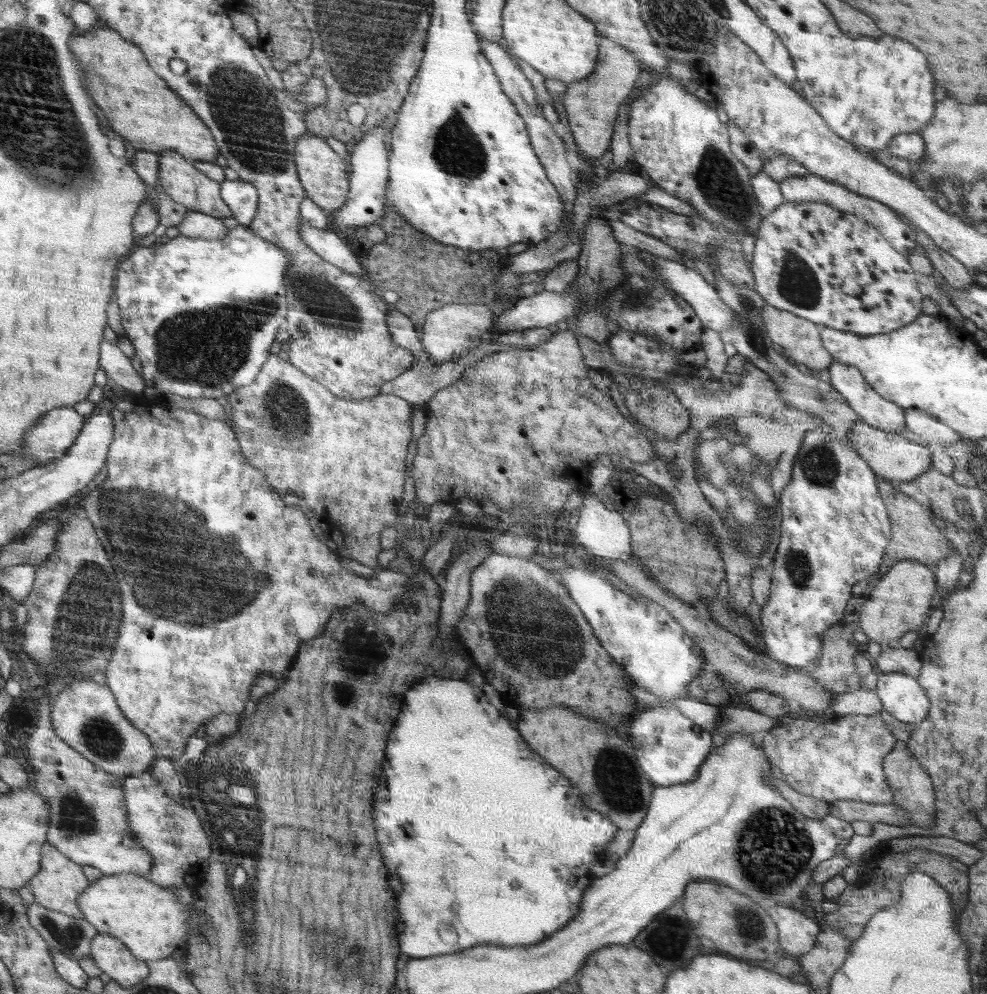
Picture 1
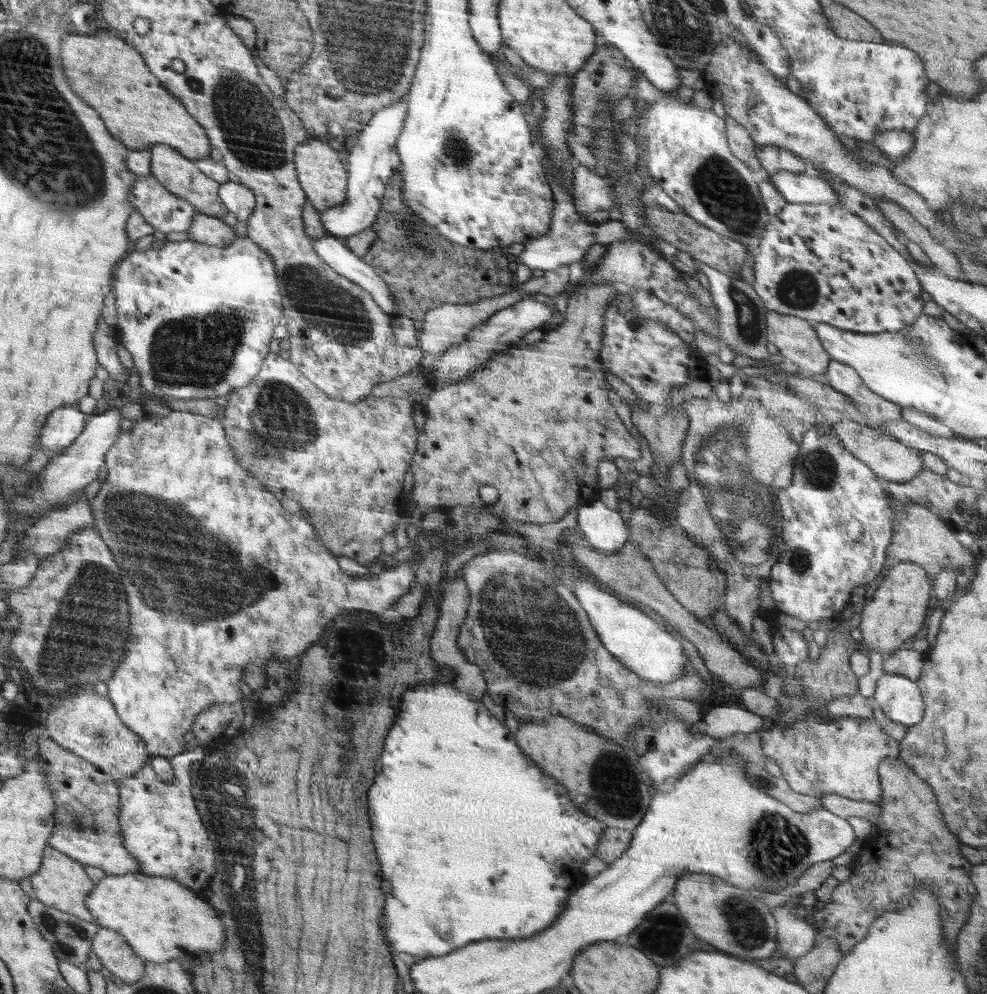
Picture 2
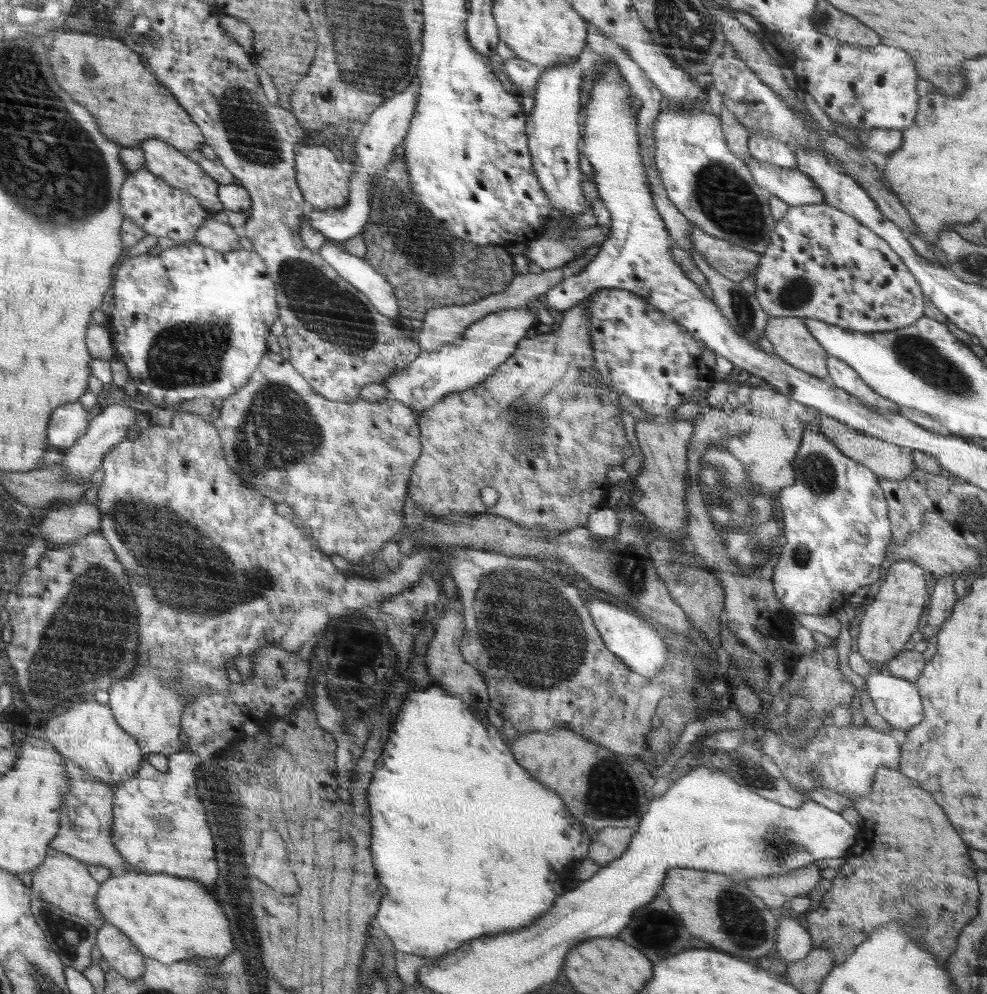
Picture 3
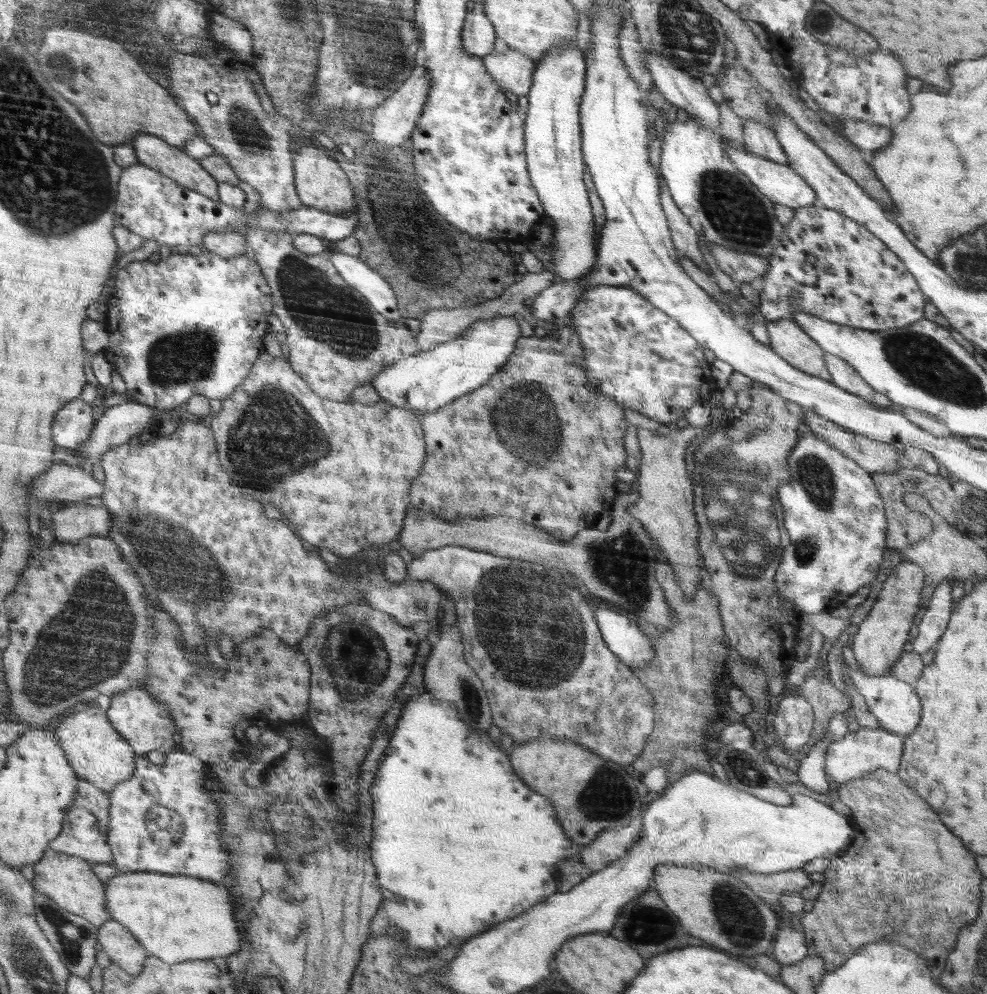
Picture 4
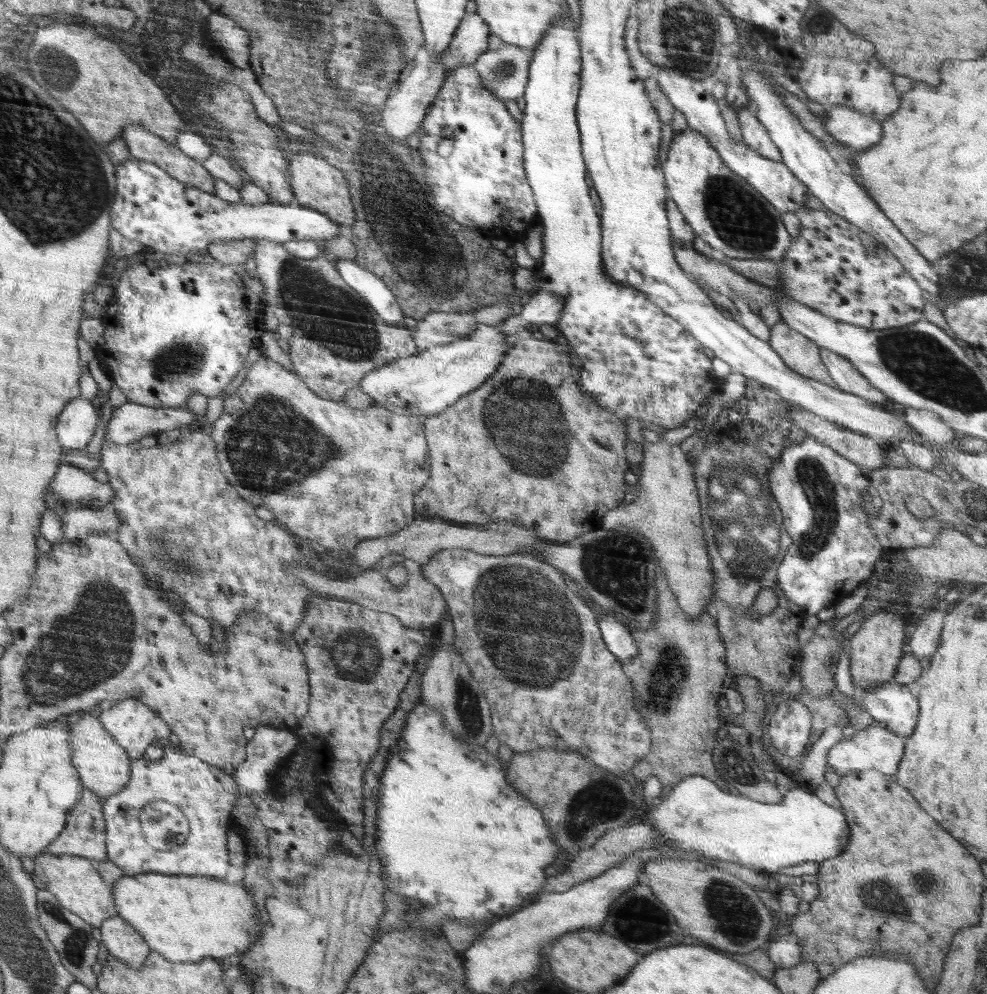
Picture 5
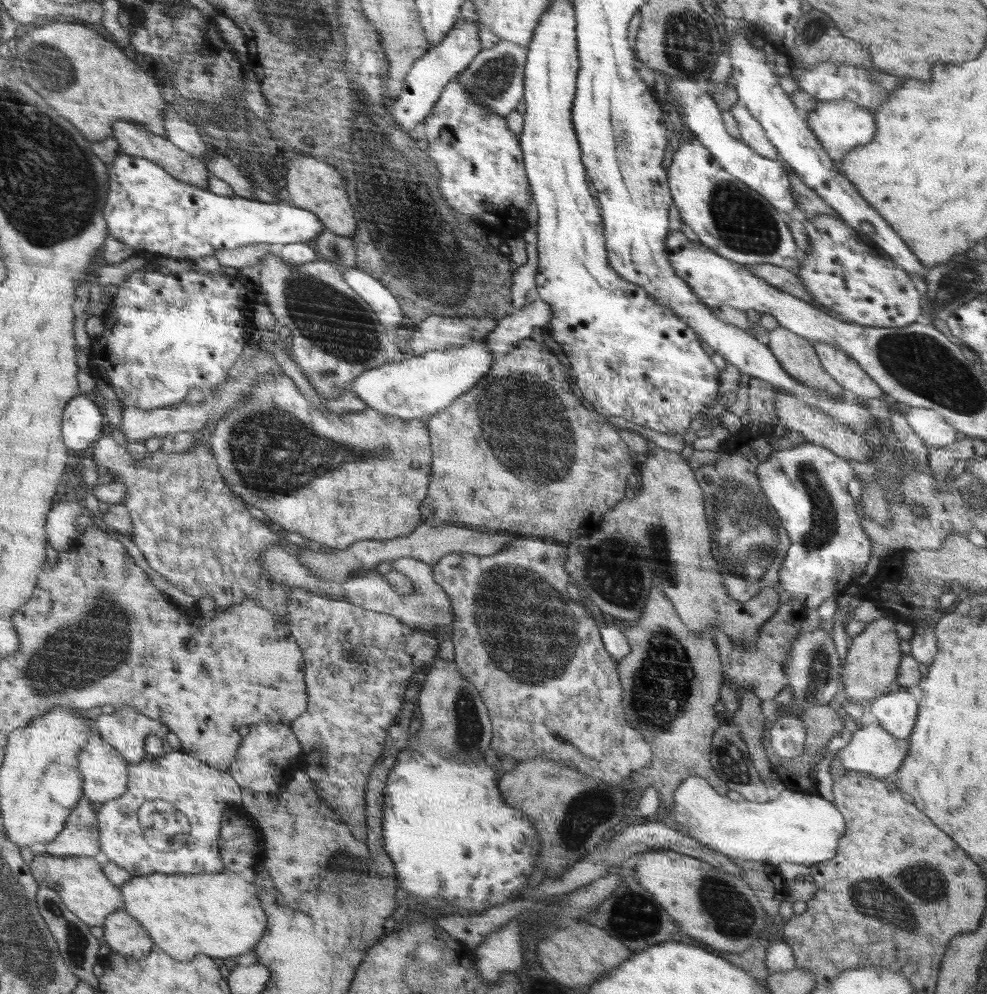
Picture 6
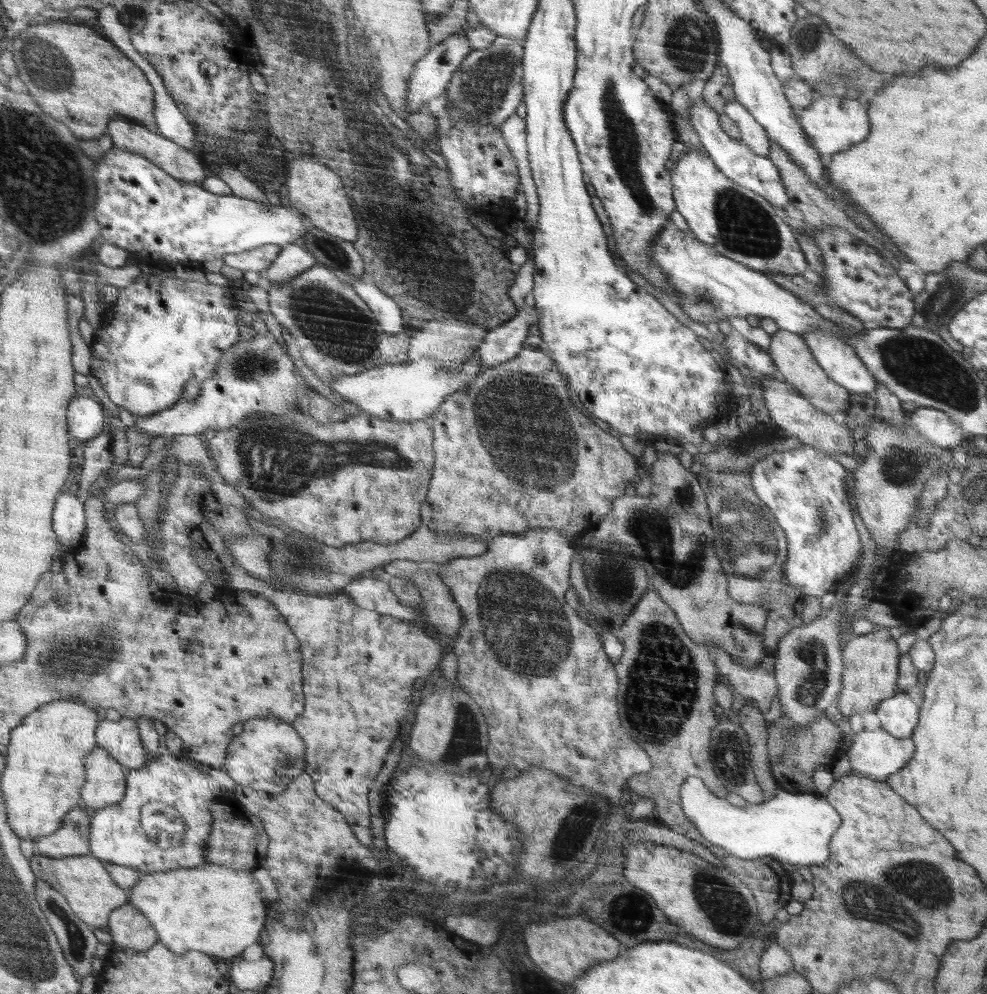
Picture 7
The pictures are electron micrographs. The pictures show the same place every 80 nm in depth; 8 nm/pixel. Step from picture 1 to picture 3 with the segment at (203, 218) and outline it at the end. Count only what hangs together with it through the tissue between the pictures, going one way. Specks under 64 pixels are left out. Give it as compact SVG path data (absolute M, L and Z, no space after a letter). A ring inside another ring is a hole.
M209 218L195 234L194 242L212 247L212 250L232 252L242 248L241 244L238 244L238 240L240 238L231 225L222 224L222 220L216 222L216 220Z

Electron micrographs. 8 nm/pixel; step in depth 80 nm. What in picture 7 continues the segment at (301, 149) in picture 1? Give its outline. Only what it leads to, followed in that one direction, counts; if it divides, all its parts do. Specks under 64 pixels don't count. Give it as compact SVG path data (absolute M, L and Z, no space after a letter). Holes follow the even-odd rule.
M297 159L286 166L286 202L296 210L302 211L310 220L310 224L327 232L336 235L338 238L348 238L348 242L356 240L356 226L354 222L354 211L350 206L350 199L346 198L344 184L340 182L340 176L330 168L318 164L310 159Z

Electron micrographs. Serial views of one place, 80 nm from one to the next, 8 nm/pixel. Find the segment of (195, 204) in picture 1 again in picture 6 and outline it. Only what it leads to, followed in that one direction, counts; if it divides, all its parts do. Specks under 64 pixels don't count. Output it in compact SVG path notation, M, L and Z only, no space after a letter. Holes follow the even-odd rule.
M120 120L115 122L114 133L111 136L118 141L120 151L123 154L151 160L163 167L168 174L171 174L174 178L182 182L192 183L194 186L203 187L204 189L210 184L212 175L202 159L192 156L188 152L184 152L184 150L180 150L178 146L175 146L175 143L165 136L154 134L140 124Z

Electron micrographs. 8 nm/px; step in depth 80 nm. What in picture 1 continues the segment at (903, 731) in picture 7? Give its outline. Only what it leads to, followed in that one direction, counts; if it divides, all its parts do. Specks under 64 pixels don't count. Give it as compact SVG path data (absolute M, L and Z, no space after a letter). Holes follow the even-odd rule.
M881 673L877 695L883 709L900 721L919 723L927 716L930 701L916 678L904 673Z

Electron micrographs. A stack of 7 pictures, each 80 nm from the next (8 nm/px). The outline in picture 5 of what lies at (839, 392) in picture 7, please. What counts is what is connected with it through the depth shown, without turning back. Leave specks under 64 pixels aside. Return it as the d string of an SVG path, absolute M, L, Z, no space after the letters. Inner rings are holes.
M780 321L770 327L767 343L788 368L828 386L837 386L821 361L820 347L803 334L792 330L785 322Z

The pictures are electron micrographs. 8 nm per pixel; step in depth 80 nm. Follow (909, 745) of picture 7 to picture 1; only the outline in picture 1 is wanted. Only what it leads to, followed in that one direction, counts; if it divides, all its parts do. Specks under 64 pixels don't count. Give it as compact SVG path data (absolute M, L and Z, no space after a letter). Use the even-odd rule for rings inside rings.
M848 714L834 717L830 722L795 716L791 724L767 730L761 748L769 762L781 770L787 783L800 794L827 803L855 800L888 804L893 796L882 771L883 758L897 743L879 714Z

